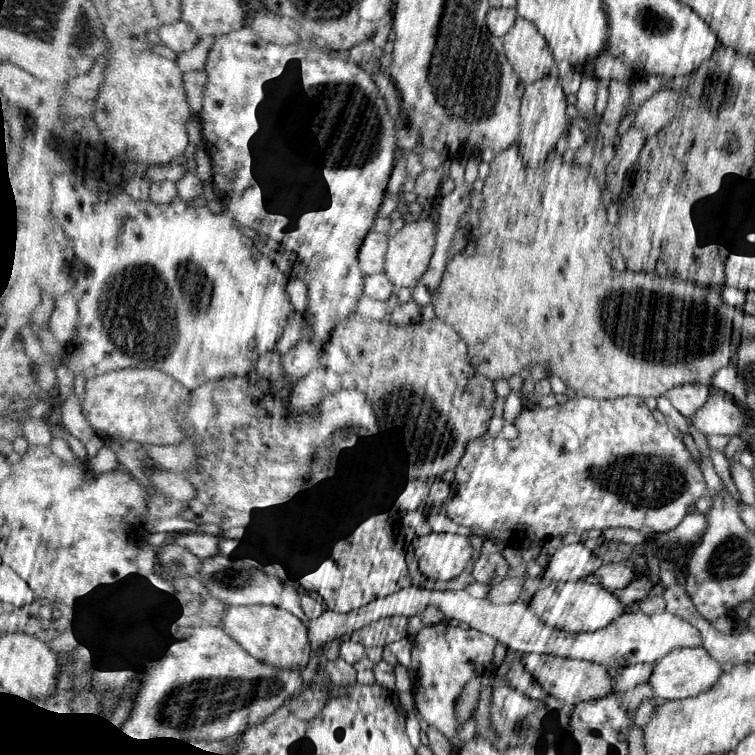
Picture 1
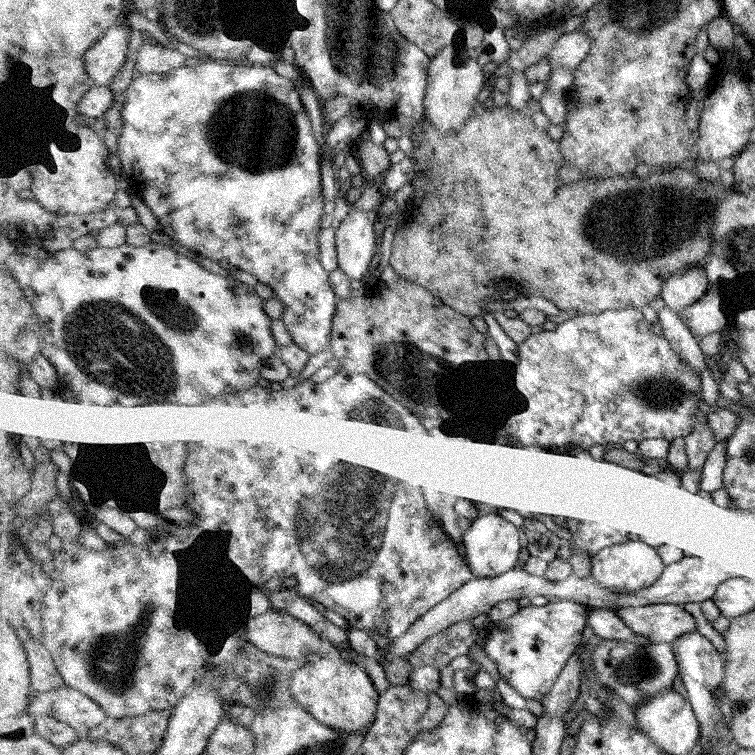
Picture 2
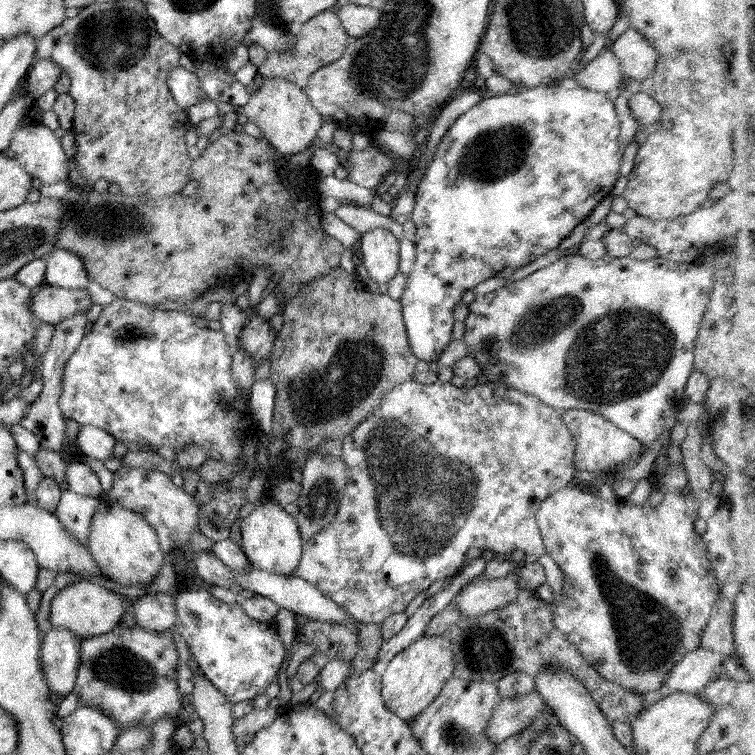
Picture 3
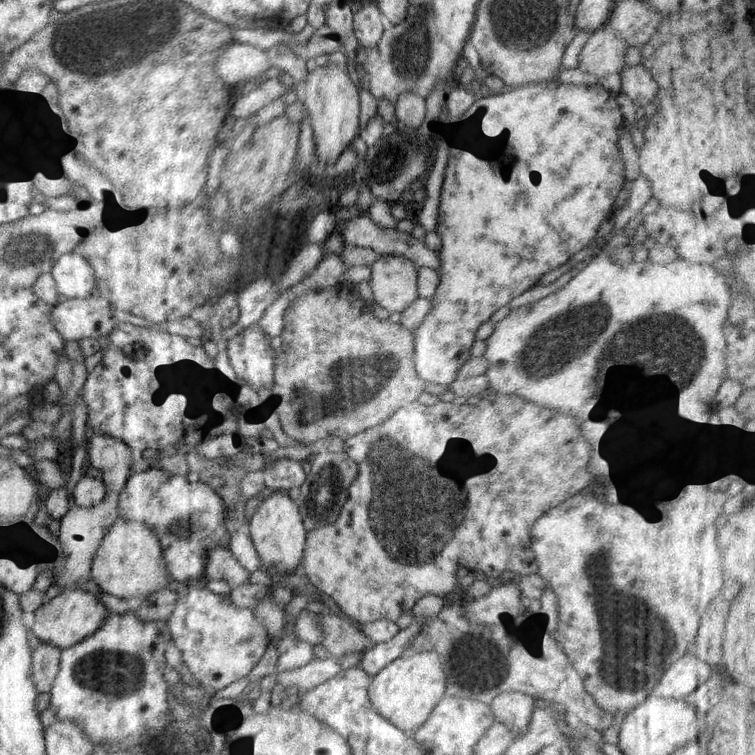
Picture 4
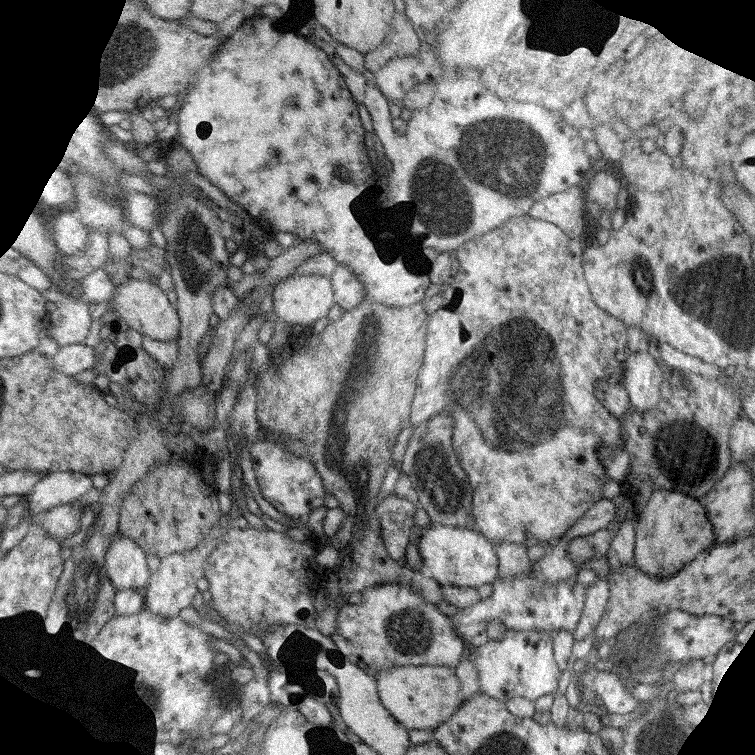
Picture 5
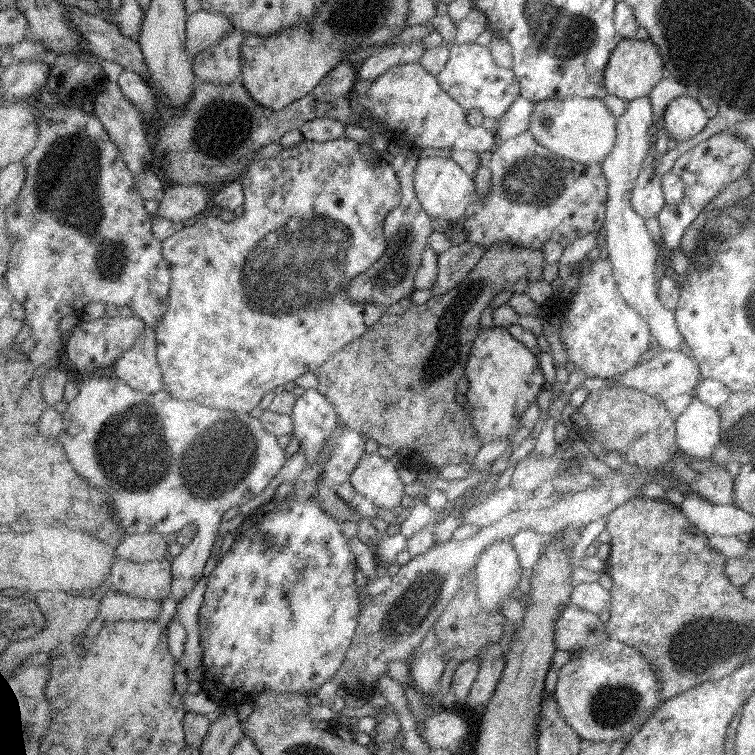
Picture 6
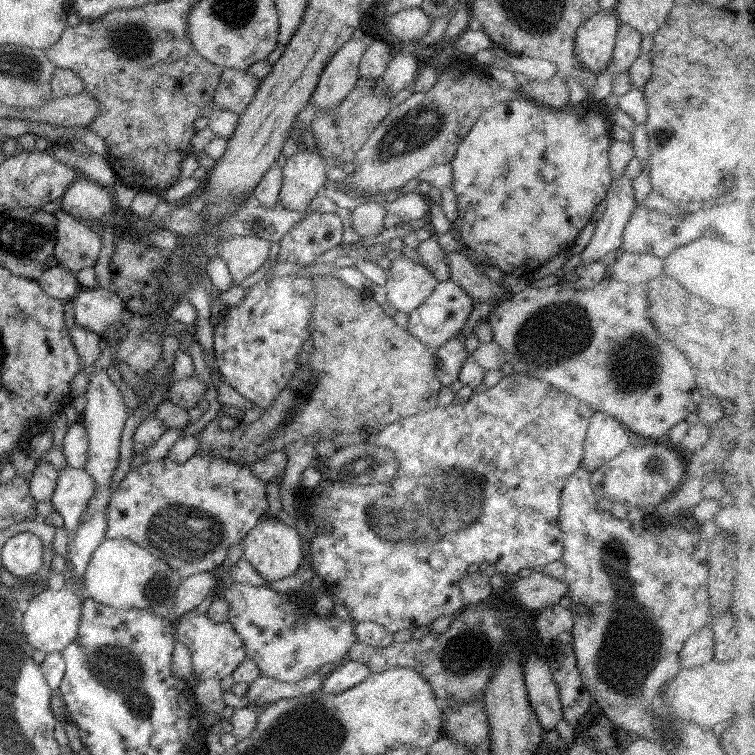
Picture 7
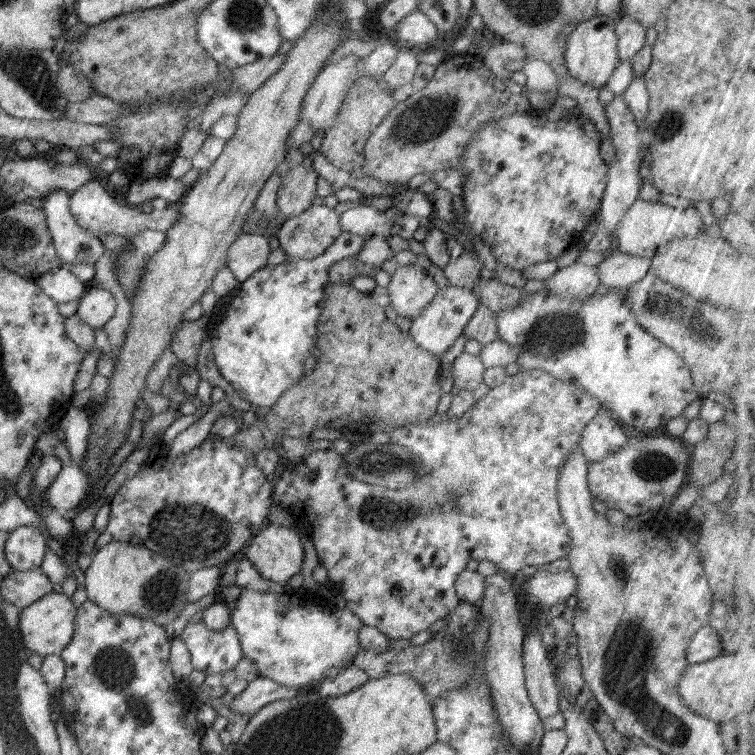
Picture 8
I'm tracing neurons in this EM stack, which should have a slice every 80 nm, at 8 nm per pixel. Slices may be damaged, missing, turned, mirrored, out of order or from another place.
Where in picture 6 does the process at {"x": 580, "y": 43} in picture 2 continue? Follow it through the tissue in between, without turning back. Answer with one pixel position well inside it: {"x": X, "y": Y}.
{"x": 593, "y": 596}

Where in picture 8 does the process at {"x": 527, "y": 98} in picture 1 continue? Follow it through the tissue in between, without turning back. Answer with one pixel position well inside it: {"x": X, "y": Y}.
{"x": 297, "y": 189}

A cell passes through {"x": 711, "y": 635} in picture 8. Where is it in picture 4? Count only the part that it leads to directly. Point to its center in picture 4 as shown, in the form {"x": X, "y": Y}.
{"x": 677, "y": 681}

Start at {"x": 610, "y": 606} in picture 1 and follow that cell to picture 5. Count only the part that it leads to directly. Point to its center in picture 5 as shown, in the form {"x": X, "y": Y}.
{"x": 419, "y": 697}

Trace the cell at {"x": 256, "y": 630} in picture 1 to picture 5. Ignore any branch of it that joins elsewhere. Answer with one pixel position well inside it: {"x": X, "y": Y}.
{"x": 672, "y": 535}

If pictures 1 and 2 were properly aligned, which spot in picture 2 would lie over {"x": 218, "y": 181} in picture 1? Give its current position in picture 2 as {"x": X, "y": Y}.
{"x": 162, "y": 219}

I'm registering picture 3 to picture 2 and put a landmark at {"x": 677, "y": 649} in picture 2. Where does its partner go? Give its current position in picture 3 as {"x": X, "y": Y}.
{"x": 79, "y": 644}

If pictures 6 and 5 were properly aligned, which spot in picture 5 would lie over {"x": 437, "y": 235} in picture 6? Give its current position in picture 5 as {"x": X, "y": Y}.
{"x": 427, "y": 520}

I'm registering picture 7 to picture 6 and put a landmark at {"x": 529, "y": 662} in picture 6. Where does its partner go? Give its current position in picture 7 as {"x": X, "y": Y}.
{"x": 298, "y": 65}

